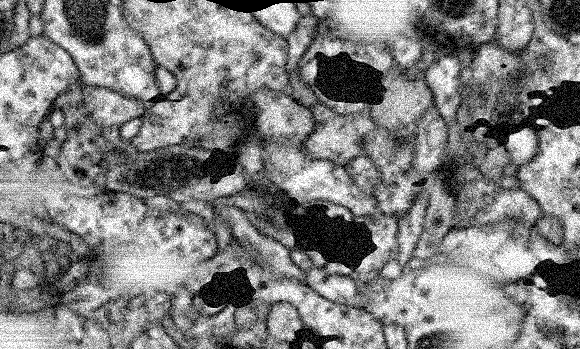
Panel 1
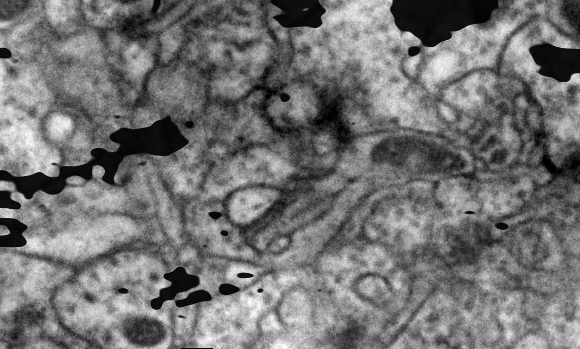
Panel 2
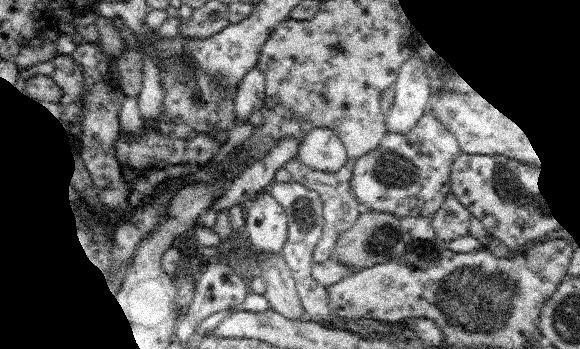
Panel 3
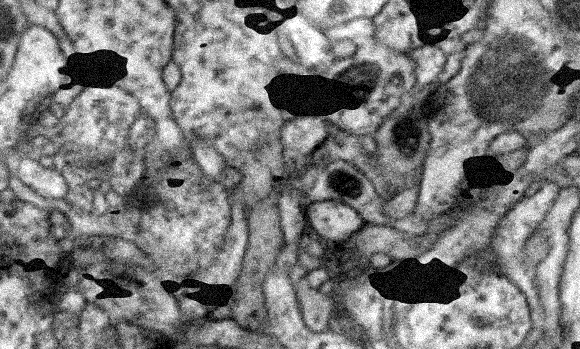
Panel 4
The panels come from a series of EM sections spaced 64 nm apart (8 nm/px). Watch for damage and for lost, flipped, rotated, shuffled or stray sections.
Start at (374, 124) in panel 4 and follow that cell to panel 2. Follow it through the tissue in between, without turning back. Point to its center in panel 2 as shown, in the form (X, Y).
(233, 46)

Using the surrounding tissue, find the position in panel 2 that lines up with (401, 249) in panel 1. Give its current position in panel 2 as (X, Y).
(178, 234)

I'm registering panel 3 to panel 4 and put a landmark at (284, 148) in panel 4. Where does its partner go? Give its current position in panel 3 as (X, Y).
(303, 144)

